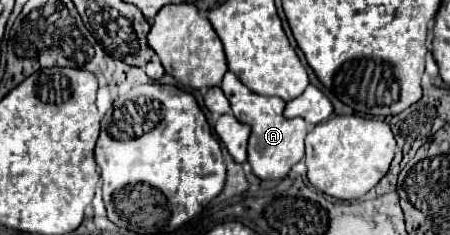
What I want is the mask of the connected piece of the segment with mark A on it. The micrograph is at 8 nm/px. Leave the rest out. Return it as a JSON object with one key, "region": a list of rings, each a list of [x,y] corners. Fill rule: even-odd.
{"region":[[[232,71],[224,75],[220,87],[232,105],[234,117],[252,129],[248,139],[248,163],[252,165],[252,173],[260,179],[284,179],[290,167],[304,157],[304,137],[308,133],[308,123],[302,117],[286,119],[282,99],[264,97],[250,91]]]}

